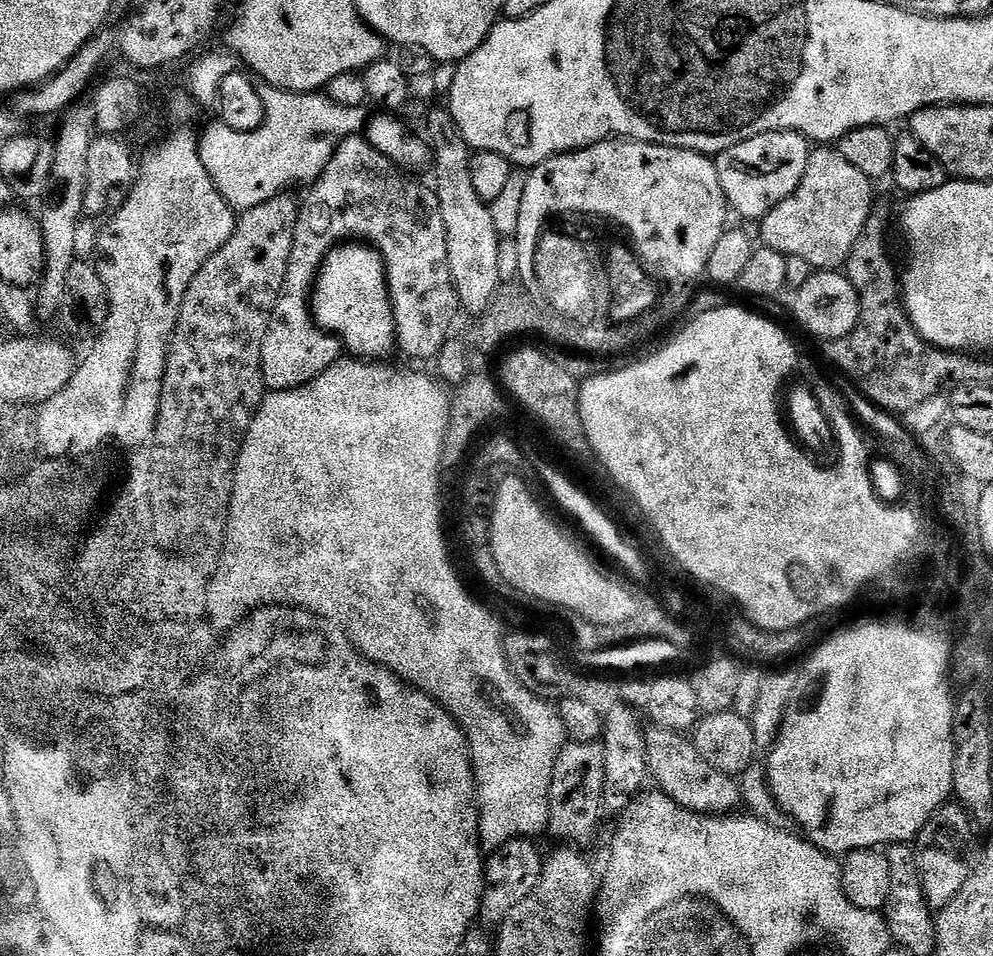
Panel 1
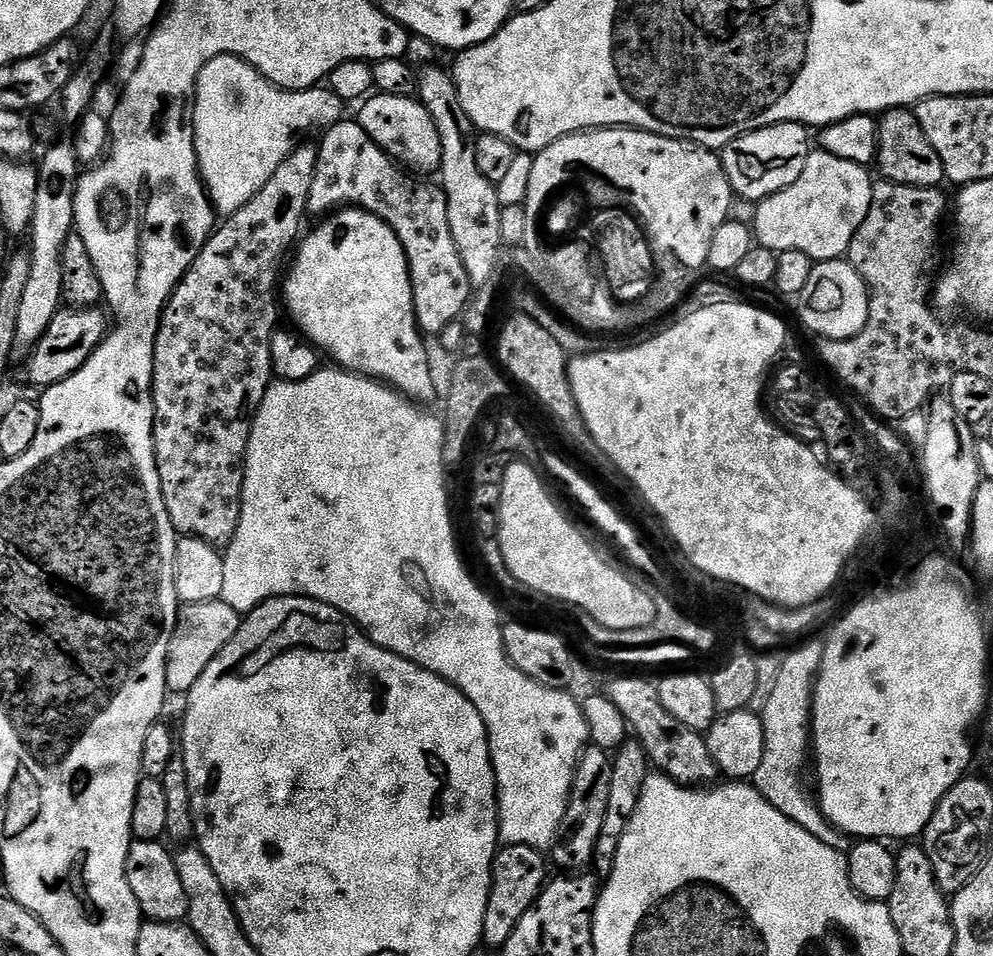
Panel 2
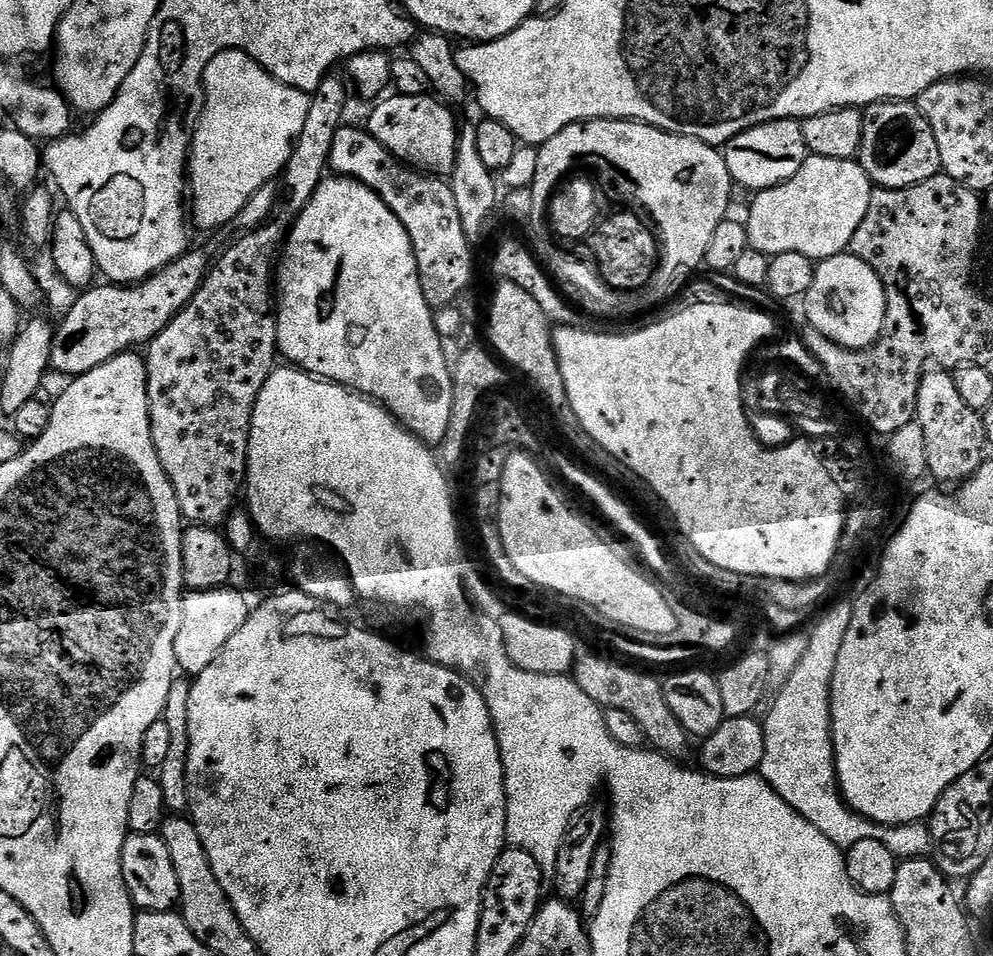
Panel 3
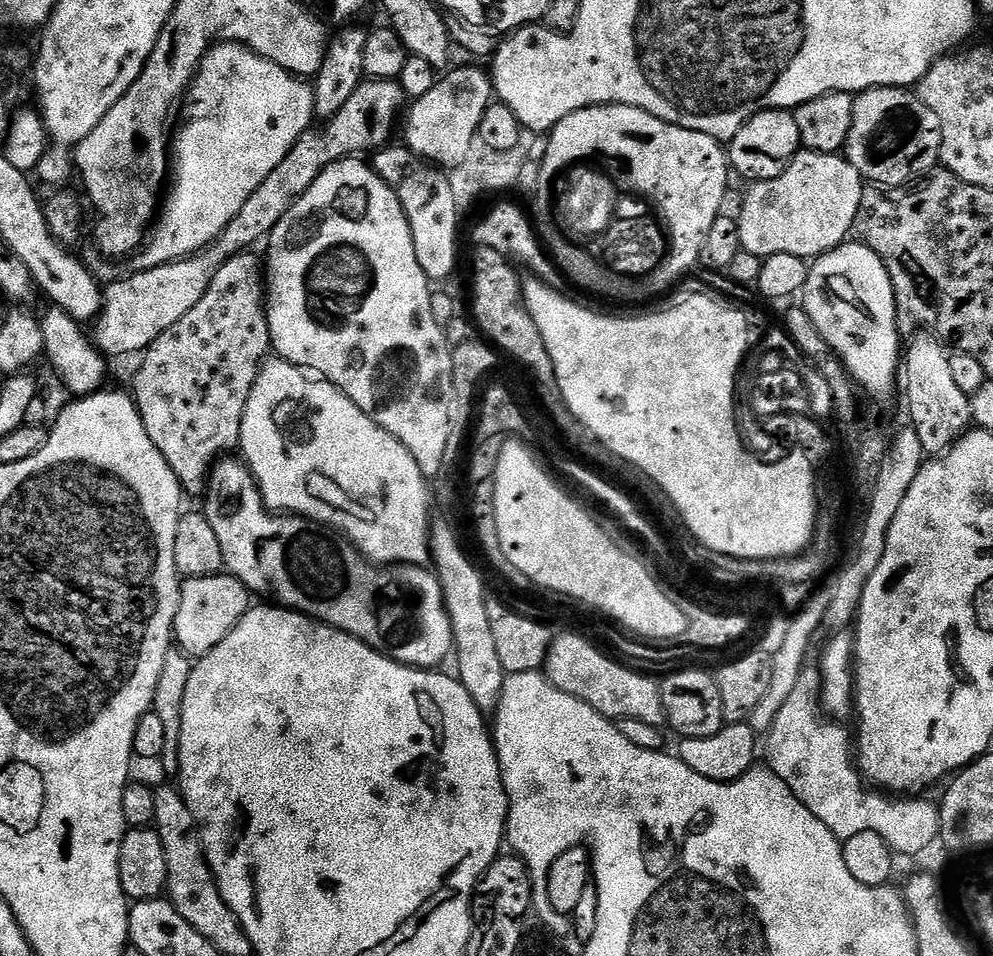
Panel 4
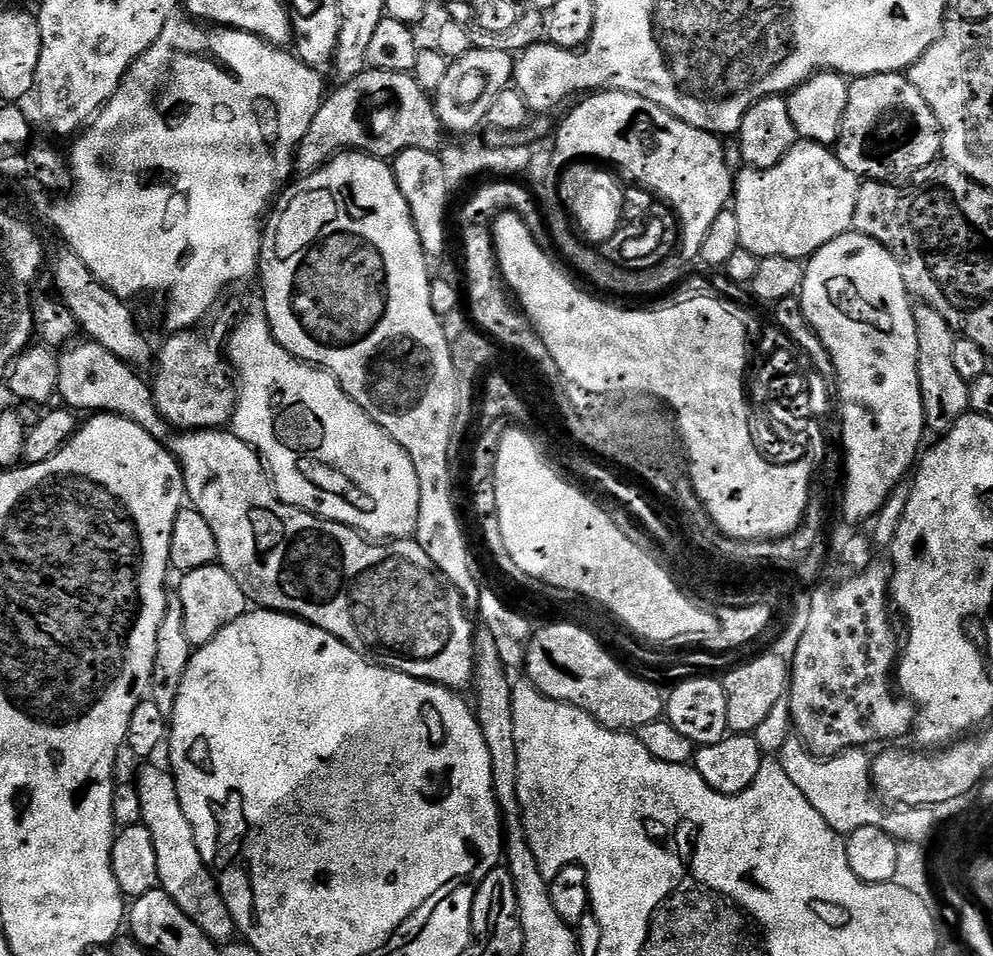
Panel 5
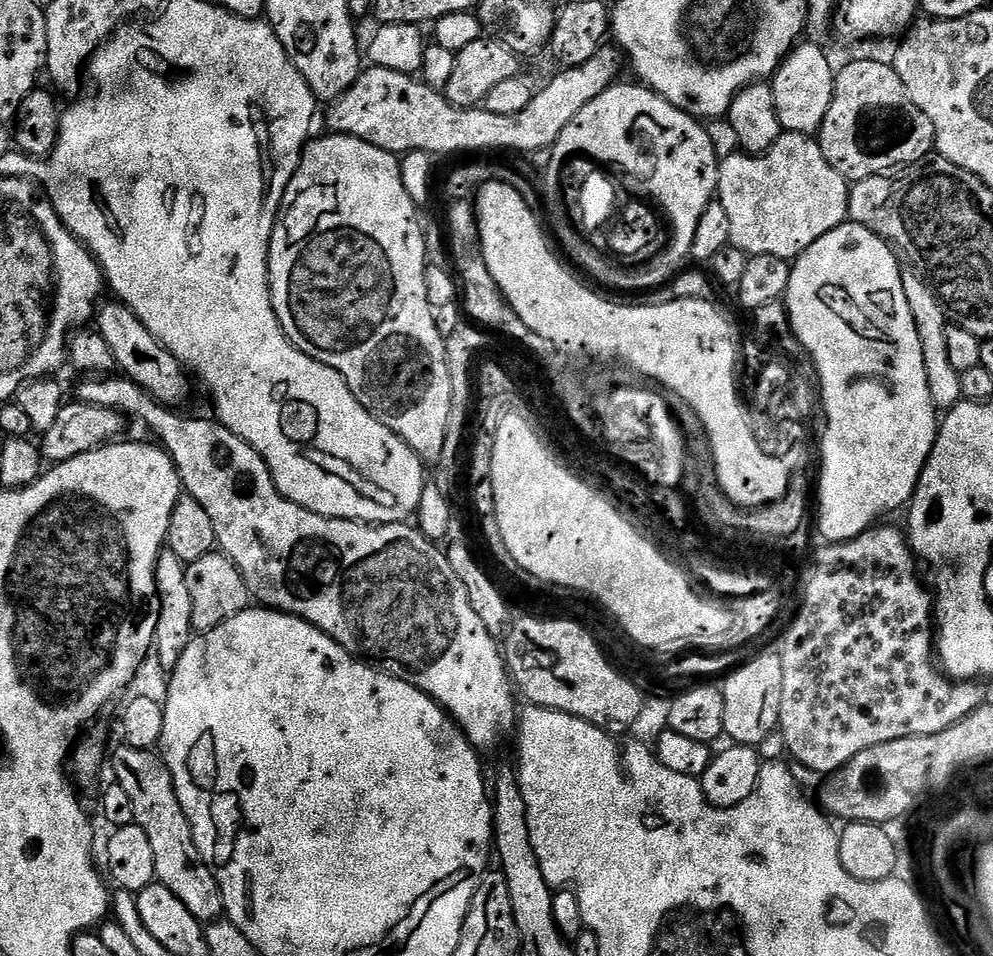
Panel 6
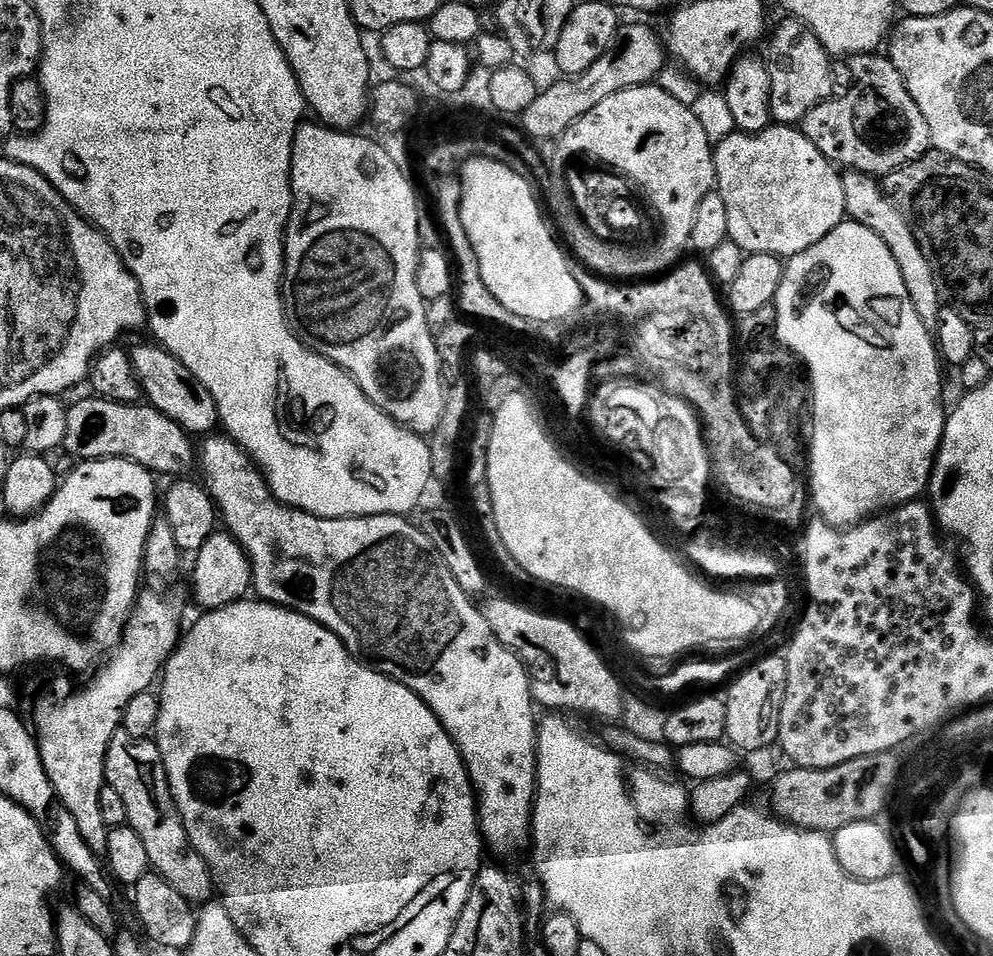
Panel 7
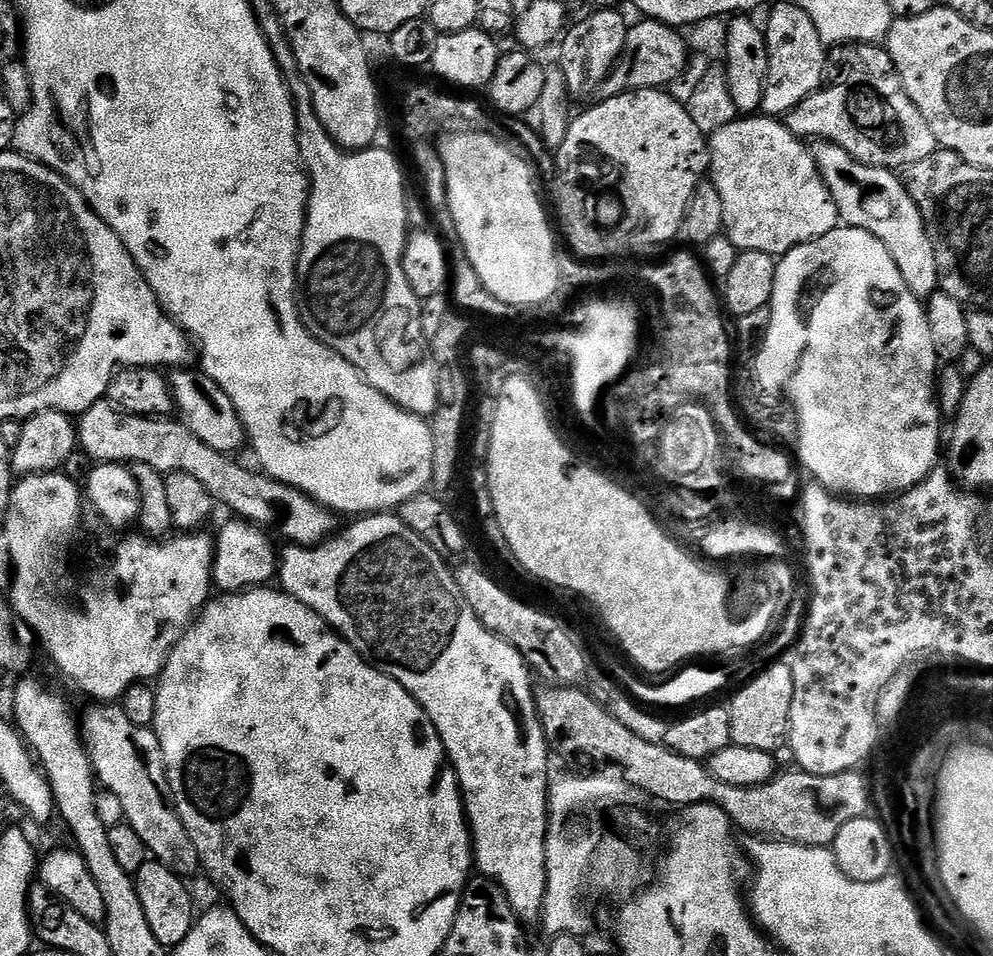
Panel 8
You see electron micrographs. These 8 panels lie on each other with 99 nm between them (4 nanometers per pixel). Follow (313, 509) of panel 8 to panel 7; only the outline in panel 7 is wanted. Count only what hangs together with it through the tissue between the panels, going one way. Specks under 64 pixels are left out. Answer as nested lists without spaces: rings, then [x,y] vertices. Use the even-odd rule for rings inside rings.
[[[91,399],[80,400],[67,409],[63,451],[77,456],[77,461],[129,460],[160,478],[180,478],[197,467],[198,448],[193,437],[157,408],[144,402],[119,404],[113,400]]]

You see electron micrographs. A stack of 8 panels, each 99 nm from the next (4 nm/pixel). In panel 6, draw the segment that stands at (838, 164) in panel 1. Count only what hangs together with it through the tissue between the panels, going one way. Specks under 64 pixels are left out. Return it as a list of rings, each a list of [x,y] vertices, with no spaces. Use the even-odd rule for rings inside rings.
[[[784,132],[766,152],[749,154],[736,150],[733,156],[720,161],[720,187],[718,202],[730,218],[731,247],[742,250],[747,256],[770,254],[792,262],[822,234],[830,234],[848,220],[848,190],[850,184],[826,162],[824,151],[812,136],[797,132]]]

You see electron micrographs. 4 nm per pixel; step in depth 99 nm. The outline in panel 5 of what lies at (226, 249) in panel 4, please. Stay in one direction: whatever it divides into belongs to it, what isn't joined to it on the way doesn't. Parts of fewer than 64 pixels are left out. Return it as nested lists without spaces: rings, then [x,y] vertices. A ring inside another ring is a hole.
[[[369,67],[358,78],[333,87],[325,95],[320,104],[318,114],[314,114],[314,122],[310,122],[310,130],[306,130],[306,138],[296,148],[294,168],[300,176],[309,176],[327,164],[333,156],[345,151],[365,152],[368,156],[394,158],[402,150],[430,150],[439,153],[445,143],[446,131],[440,124],[433,97],[418,86],[411,72],[387,72]]]

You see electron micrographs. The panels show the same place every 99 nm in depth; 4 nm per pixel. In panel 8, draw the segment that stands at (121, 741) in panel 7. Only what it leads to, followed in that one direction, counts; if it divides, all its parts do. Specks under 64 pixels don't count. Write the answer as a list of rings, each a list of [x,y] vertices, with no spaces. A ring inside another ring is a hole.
[[[96,702],[91,706],[93,708],[85,710],[84,720],[82,716],[82,735],[97,781],[107,791],[118,794],[126,823],[134,830],[134,834],[138,834],[138,838],[142,838],[142,842],[155,859],[165,864],[170,871],[181,878],[189,878],[188,876],[194,875],[196,871],[199,873],[202,868],[200,855],[178,814],[176,803],[172,801],[172,791],[168,785],[168,771],[164,765],[162,746],[158,742],[155,731],[151,727],[134,726],[134,722],[130,722],[130,718],[126,718],[123,707],[117,706],[115,703]]]

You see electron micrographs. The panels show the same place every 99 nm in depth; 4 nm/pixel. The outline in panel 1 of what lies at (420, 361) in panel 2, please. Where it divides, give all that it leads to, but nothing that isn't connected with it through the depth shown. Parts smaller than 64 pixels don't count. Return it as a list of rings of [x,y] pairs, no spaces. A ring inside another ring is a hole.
[[[345,242],[332,249],[332,253],[320,267],[316,286],[312,294],[312,315],[317,324],[328,332],[337,334],[343,345],[356,358],[384,358],[392,347],[397,347],[396,309],[390,291],[390,276],[386,271],[383,256],[364,242]]]

